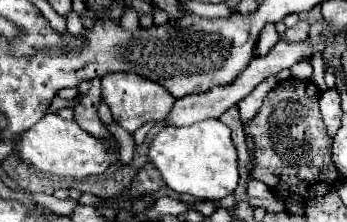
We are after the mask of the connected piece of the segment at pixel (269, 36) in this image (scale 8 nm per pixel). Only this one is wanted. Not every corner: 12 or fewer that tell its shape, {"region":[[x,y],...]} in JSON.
{"region":[[266,26],[258,38],[258,56],[270,52],[280,40],[274,26]]}

